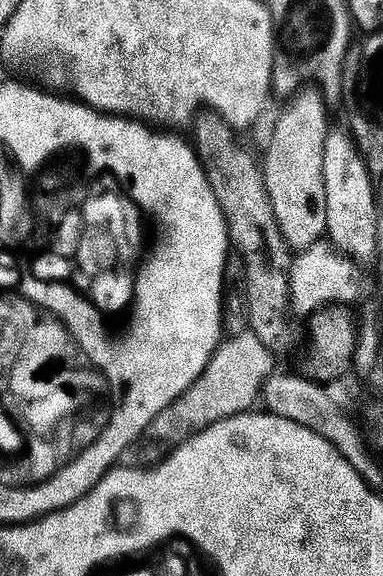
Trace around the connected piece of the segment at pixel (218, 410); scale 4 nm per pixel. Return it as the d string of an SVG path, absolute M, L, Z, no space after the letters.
M251 330L221 339L202 374L198 374L198 378L194 378L194 382L181 396L174 398L166 410L162 410L150 421L147 435L161 442L179 442L222 418L249 411L255 405L252 404L255 400L257 403L265 380L274 371L272 360L273 352Z

